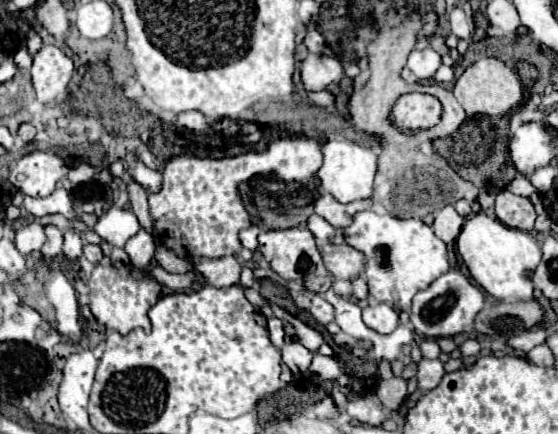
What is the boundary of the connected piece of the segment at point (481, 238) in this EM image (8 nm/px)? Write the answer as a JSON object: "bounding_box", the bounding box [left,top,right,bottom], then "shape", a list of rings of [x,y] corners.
{"bounding_box":[455,212,541,302],"shape":[[[479,212],[467,218],[467,222],[463,224],[461,234],[455,240],[455,252],[461,256],[473,280],[495,300],[507,302],[507,300],[533,298],[535,288],[531,278],[527,278],[527,274],[537,268],[541,260],[541,248],[531,238],[529,232],[511,228],[501,220],[491,218],[485,212]]]}

